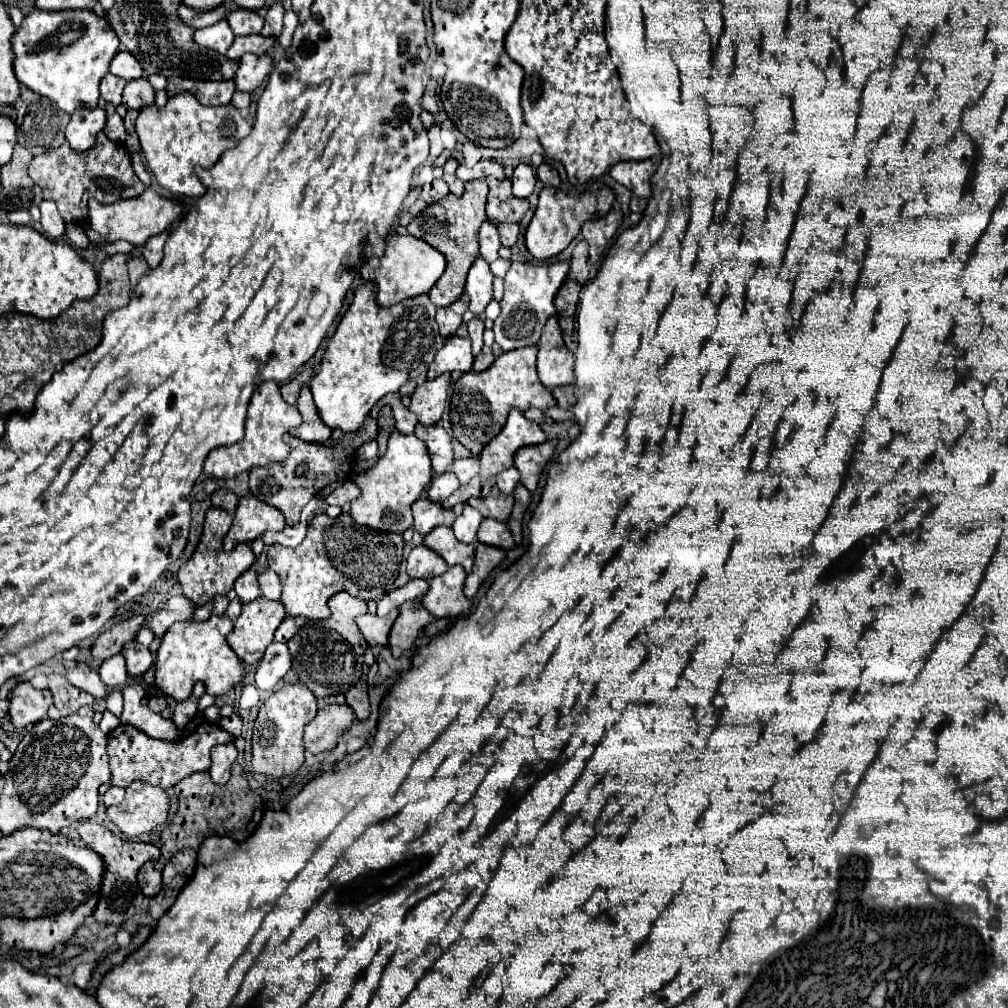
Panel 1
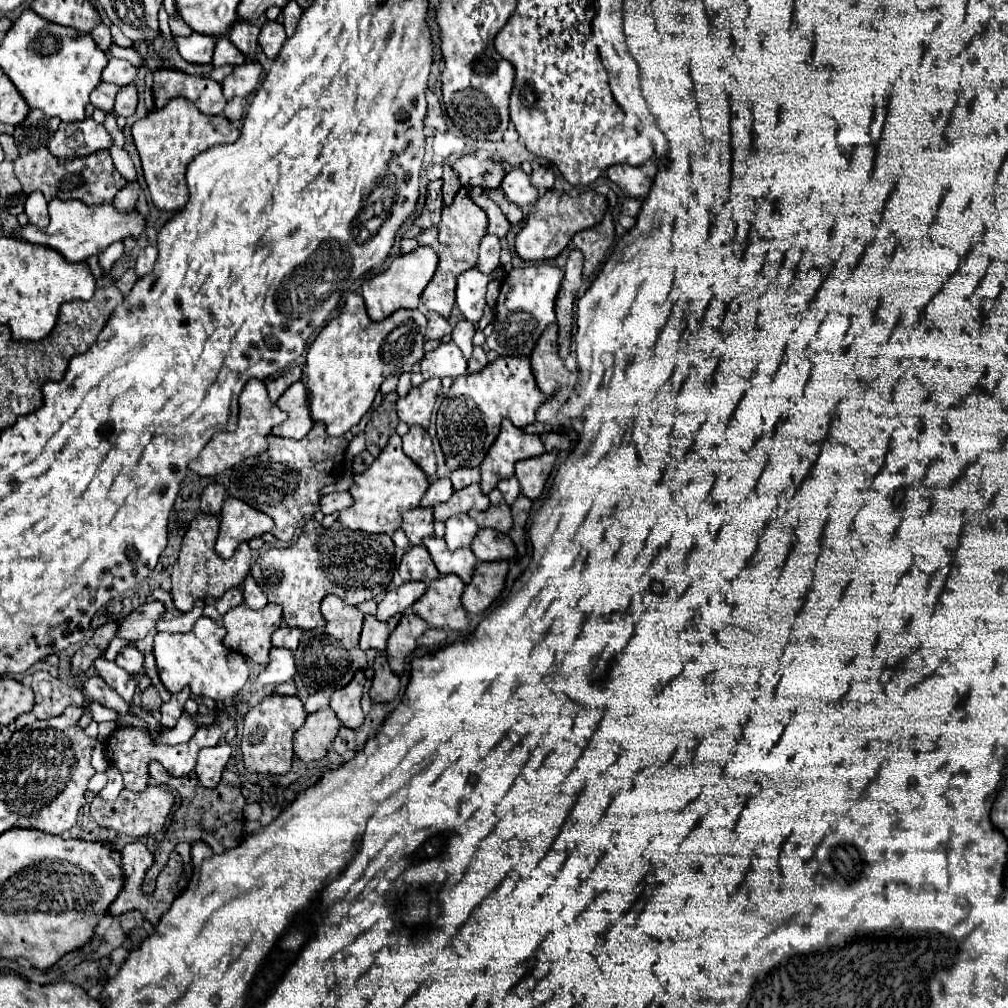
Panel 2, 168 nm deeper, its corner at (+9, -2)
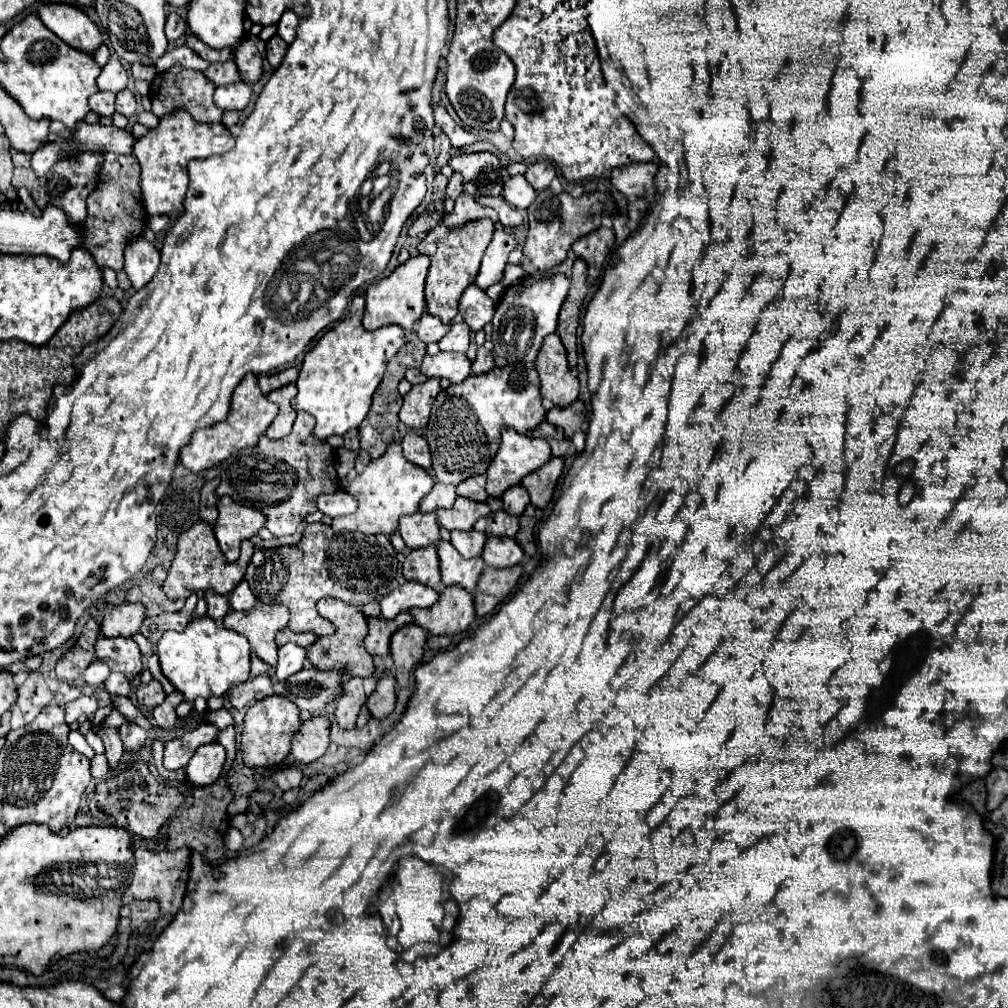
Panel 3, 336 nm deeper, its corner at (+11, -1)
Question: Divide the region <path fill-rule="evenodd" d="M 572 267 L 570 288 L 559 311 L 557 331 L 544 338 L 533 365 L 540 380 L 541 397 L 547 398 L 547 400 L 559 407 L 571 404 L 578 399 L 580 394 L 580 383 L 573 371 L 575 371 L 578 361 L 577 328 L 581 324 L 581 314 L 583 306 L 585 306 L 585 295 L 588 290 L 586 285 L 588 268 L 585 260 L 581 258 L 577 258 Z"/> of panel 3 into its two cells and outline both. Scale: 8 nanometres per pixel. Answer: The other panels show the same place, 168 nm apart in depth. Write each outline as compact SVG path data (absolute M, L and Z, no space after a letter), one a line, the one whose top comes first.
M577 258L572 267L570 288L559 311L556 332L561 337L566 350L568 365L571 370L575 371L578 361L577 328L581 324L581 314L588 290L586 285L588 268L585 260L581 258Z
M558 332L544 338L534 362L540 393L555 406L565 407L579 397L579 380L568 365L566 350Z

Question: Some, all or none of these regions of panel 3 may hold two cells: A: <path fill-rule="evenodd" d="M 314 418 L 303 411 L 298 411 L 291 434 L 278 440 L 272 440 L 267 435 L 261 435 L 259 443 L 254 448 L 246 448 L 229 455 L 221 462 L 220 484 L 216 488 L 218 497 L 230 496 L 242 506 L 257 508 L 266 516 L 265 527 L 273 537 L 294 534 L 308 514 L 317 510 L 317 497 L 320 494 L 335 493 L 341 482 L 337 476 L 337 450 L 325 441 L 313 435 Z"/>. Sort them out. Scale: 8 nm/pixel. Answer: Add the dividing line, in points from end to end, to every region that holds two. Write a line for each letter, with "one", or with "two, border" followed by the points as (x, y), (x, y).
A: one

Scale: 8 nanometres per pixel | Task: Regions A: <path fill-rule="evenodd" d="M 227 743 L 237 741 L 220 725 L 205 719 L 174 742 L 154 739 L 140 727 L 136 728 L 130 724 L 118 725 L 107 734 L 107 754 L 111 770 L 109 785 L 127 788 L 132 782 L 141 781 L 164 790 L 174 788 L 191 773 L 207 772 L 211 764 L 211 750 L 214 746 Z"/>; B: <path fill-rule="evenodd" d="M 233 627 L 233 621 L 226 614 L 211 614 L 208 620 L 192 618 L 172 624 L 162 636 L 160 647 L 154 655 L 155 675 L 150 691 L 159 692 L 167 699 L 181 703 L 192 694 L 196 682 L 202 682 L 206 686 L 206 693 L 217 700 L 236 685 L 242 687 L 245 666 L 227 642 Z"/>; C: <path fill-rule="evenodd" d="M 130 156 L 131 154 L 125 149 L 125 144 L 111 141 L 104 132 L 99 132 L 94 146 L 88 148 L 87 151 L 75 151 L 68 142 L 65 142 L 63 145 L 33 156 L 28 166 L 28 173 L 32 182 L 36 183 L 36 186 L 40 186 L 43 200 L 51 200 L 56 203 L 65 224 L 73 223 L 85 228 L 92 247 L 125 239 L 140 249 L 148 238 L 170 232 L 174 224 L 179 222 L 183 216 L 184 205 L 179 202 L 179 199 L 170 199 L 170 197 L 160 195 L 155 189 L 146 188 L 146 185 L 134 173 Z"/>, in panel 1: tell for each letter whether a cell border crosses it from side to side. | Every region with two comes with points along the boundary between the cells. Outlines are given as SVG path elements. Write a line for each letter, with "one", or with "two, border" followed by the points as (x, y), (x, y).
A: one
B: one
C: two, border (147, 188), (131, 198), (111, 203), (93, 199), (88, 204), (88, 216), (83, 225)

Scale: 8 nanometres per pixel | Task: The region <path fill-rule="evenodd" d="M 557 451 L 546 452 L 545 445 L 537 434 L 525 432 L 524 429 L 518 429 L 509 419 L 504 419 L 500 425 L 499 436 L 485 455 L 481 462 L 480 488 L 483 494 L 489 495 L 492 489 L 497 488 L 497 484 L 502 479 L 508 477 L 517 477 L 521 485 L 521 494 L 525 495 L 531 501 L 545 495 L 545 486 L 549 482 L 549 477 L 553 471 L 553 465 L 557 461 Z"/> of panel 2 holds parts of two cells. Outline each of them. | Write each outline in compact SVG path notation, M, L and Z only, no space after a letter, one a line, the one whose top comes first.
M509 419L500 425L499 436L481 462L480 488L489 495L502 479L515 476L515 465L519 461L545 454L545 445L537 434L518 429Z
M557 451L545 452L539 457L519 461L515 465L515 476L521 485L521 494L531 501L545 495L545 486L557 461Z

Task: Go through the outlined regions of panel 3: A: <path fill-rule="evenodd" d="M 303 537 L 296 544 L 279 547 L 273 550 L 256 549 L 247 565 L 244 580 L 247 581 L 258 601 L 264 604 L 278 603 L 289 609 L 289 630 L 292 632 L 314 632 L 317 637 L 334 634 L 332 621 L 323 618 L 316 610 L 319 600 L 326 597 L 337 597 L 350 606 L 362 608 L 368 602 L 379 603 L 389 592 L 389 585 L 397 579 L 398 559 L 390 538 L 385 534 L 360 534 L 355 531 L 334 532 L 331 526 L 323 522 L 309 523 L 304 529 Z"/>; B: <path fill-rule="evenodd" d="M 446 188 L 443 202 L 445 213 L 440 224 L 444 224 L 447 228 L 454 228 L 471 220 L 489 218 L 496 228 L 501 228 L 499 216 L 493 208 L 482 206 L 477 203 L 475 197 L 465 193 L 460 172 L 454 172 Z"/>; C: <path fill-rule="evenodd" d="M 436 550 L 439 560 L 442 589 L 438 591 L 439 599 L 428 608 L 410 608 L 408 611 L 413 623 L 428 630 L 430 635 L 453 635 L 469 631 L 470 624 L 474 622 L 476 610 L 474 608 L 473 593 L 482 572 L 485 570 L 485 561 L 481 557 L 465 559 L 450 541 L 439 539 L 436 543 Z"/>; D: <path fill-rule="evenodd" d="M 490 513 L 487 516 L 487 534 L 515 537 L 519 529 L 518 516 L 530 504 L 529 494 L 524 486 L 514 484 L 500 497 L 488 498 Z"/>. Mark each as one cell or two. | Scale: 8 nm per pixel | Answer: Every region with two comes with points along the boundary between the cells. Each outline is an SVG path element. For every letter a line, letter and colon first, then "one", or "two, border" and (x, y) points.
A: one
B: two, border (464, 191), (455, 200), (452, 209), (445, 213)
C: two, border (443, 586), (458, 584), (465, 587), (472, 594)
D: two, border (500, 497), (502, 507), (517, 517)

